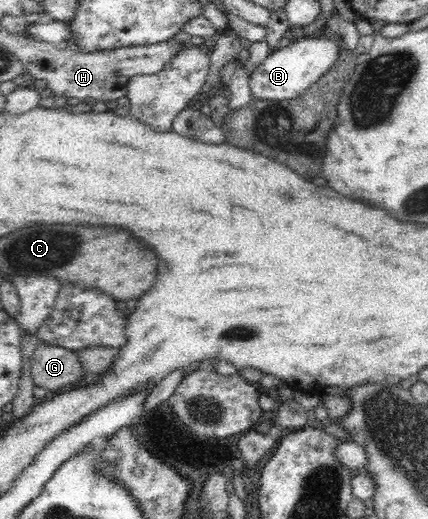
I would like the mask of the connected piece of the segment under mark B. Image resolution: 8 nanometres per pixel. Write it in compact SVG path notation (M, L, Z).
M326 29L323 34L299 38L269 54L250 75L249 86L252 98L284 101L303 95L307 88L317 82L334 65L343 46L335 33L328 32Z

